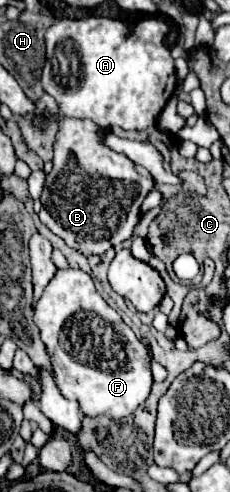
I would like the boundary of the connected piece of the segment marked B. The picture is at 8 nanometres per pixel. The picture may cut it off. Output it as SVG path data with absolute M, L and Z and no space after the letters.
M59 119L53 169L41 193L41 223L85 257L103 255L107 249L133 237L133 229L145 215L141 211L143 197L155 185L151 173L121 153L107 149L99 141L99 133L105 133L105 129L93 121Z

